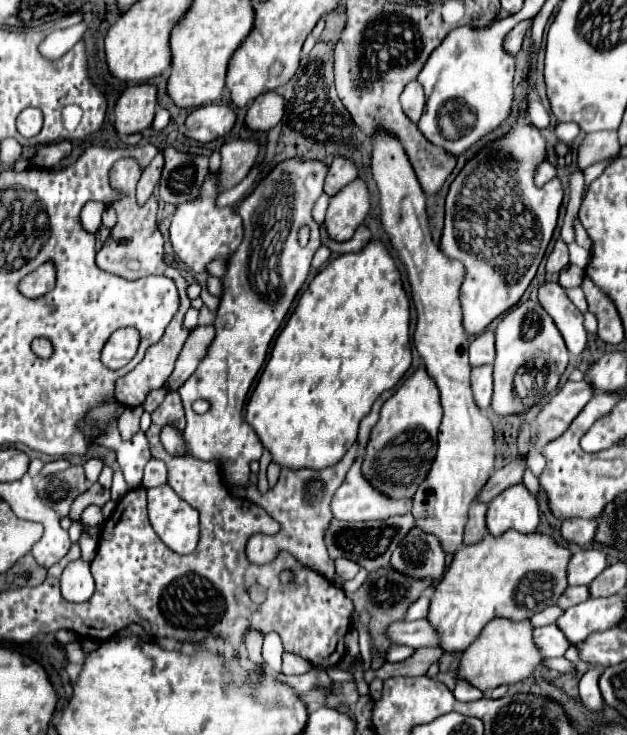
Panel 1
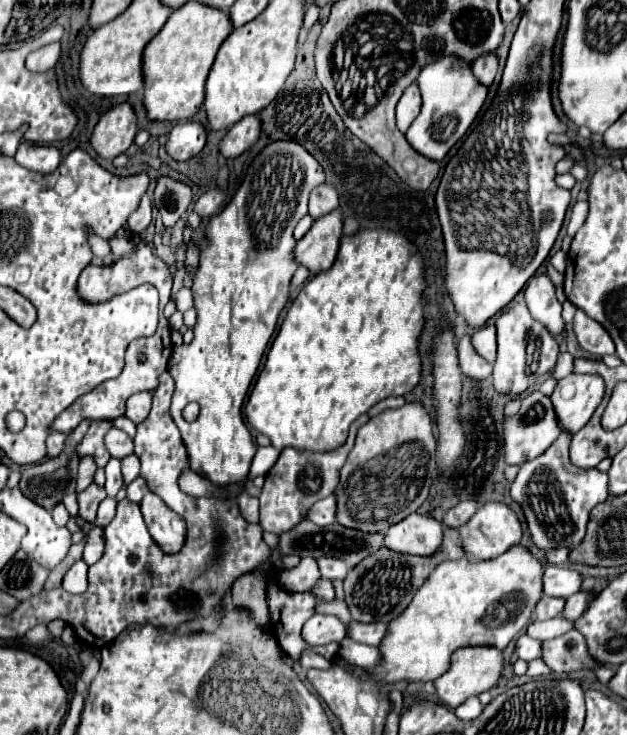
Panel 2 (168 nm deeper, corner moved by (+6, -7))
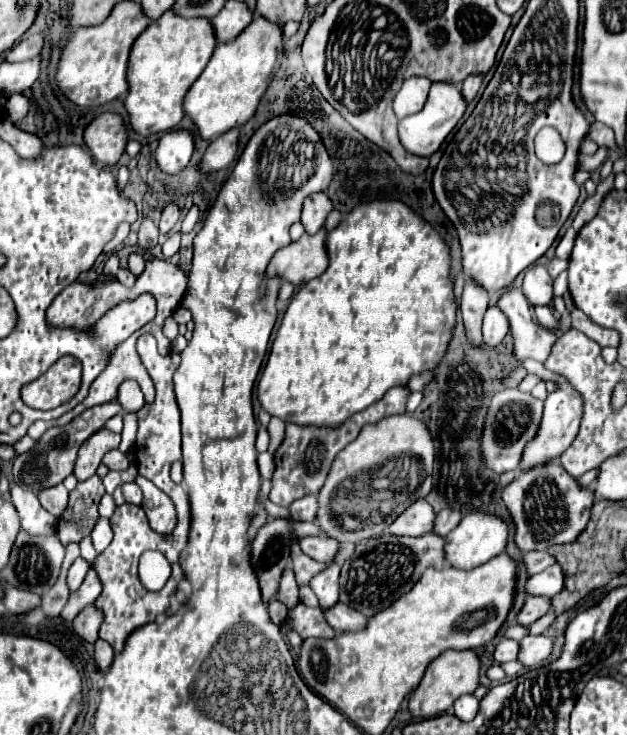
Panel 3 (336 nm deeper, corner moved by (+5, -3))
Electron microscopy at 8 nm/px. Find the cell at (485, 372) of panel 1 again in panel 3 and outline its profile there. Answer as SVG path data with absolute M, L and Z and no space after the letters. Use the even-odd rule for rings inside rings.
M466 281L460 309L462 309L466 339L474 349L482 347L482 317L488 307L488 301L490 297L484 289L480 289L474 281Z

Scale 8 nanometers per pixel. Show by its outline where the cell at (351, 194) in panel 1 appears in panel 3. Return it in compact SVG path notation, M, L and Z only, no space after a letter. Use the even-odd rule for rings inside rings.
M322 227L318 233L304 233L298 241L282 247L274 255L268 273L280 275L282 281L292 281L294 285L308 283L310 279L322 275L328 265L326 235L328 231L326 227Z

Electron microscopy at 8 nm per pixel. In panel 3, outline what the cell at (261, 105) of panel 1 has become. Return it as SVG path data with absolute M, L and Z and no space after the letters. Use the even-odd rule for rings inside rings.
M230 129L230 133L222 133L222 137L216 137L214 141L210 141L202 157L200 169L204 173L212 173L228 167L236 159L238 139L240 139L240 129Z

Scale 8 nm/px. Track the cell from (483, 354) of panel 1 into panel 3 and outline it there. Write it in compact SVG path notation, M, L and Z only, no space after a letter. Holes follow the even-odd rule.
M490 305L488 311L484 313L482 333L484 333L484 343L488 347L498 347L502 339L508 335L508 319L496 305Z

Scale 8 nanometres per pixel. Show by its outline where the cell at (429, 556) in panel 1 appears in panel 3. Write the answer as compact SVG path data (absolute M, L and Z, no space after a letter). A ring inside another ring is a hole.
M416 501L388 527L388 531L398 537L422 537L434 531L434 521L436 521L434 509L426 501Z

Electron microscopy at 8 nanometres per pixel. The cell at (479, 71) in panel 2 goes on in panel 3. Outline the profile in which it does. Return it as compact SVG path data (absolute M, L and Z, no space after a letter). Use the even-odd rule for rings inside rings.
M478 73L478 75L470 75L470 77L466 77L462 81L462 95L464 95L466 101L472 101L476 97L476 93L478 93L478 89L482 85L482 79L484 79L484 75Z

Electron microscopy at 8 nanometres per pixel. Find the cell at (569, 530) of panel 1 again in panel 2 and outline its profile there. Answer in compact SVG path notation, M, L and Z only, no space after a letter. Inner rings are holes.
M559 547L545 553L545 559L549 565L561 565L567 561L567 557L569 557L569 547Z

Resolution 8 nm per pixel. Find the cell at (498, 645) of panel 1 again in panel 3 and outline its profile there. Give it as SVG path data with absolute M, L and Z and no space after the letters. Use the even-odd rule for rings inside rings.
M448 649L446 653L442 653L438 659L430 663L424 679L420 681L416 691L410 695L410 713L420 719L436 717L438 713L448 711L460 695L474 693L478 685L480 685L480 655L472 649L468 651Z

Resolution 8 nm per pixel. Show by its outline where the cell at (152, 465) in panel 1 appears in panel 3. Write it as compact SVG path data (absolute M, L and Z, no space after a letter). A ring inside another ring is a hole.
M134 481L132 483L124 483L122 493L124 493L124 499L128 503L134 503L134 505L140 505L142 503L142 489Z

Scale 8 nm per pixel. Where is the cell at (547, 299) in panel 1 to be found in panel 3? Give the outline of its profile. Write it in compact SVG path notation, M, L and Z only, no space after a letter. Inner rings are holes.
M532 265L524 275L522 291L530 305L550 305L552 303L552 277L542 265Z

